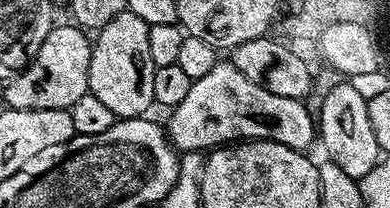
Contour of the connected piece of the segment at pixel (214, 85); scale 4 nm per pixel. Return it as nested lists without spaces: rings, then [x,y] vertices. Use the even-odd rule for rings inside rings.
[[[219,61],[205,77],[193,80],[188,97],[170,112],[168,138],[179,152],[209,152],[235,141],[267,139],[305,152],[316,143],[316,119],[308,113],[305,102],[270,93],[260,84],[244,77],[230,61]]]

